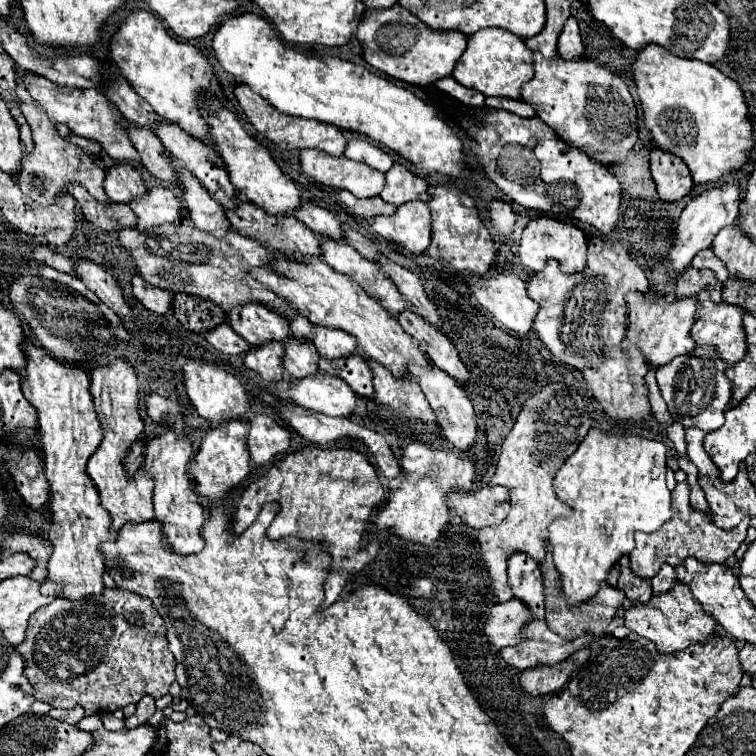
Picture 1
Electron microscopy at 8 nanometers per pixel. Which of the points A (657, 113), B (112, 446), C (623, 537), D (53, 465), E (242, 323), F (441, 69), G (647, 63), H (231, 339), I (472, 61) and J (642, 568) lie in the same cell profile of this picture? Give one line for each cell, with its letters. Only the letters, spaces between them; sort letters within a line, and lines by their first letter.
A G
B
C
D
E
F
H
I
J

